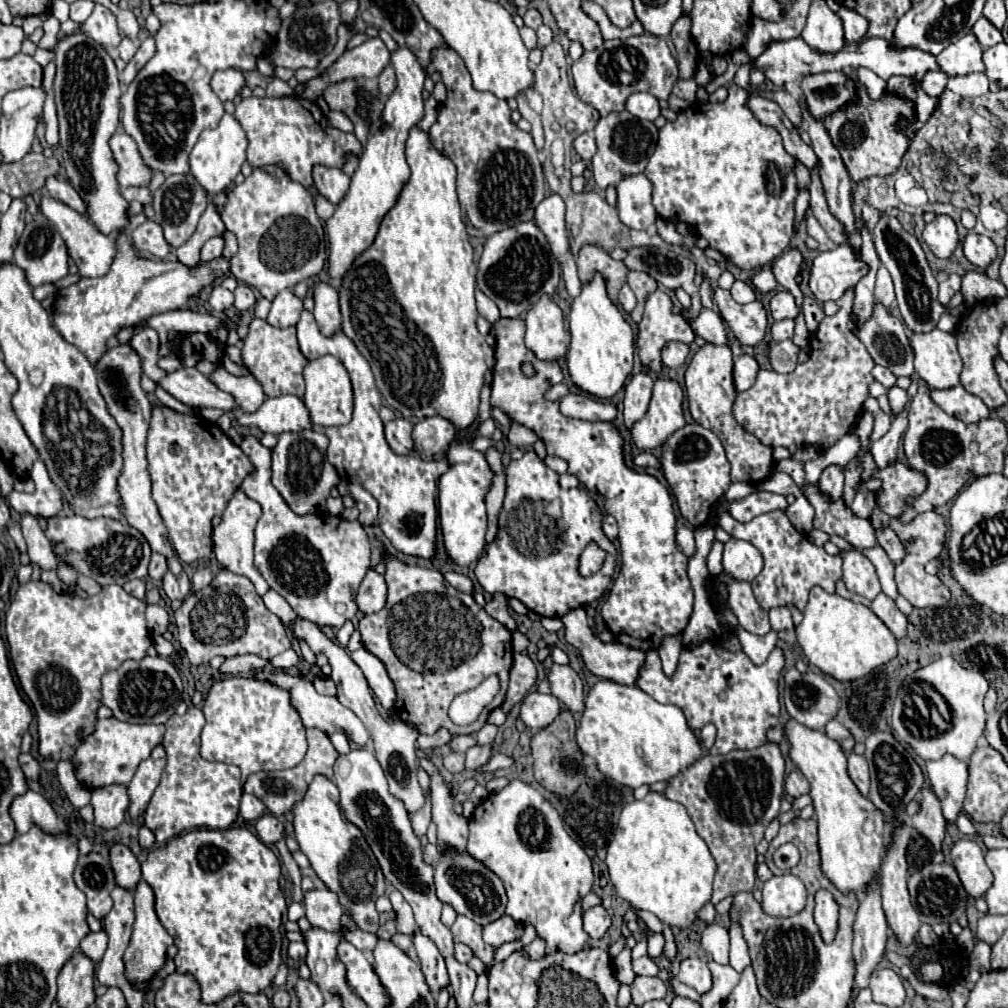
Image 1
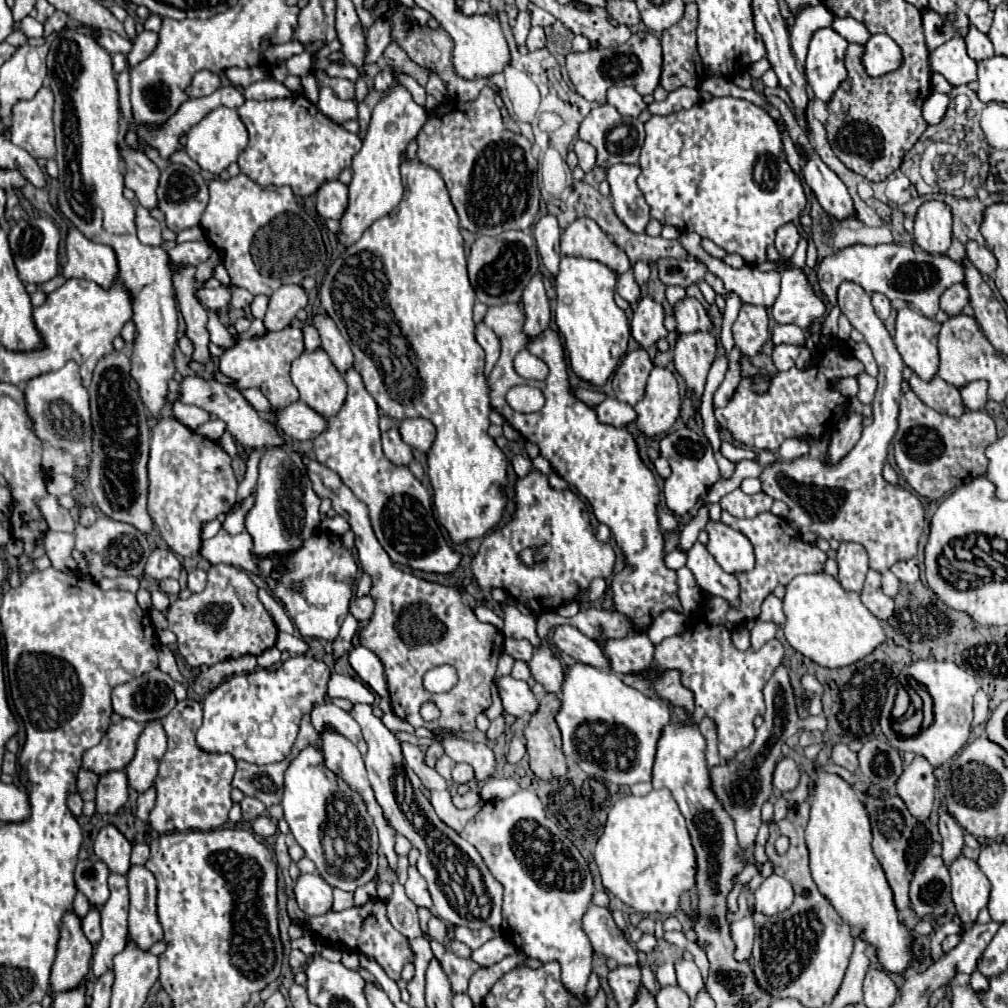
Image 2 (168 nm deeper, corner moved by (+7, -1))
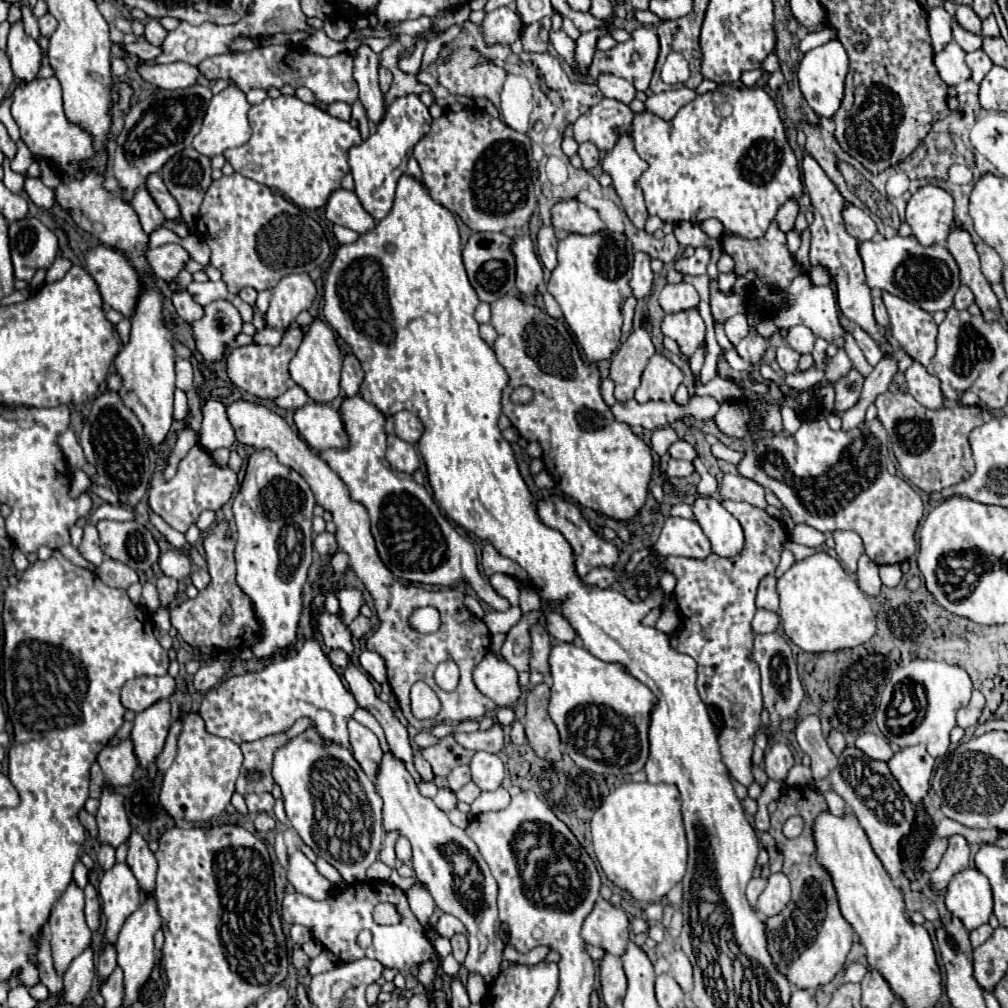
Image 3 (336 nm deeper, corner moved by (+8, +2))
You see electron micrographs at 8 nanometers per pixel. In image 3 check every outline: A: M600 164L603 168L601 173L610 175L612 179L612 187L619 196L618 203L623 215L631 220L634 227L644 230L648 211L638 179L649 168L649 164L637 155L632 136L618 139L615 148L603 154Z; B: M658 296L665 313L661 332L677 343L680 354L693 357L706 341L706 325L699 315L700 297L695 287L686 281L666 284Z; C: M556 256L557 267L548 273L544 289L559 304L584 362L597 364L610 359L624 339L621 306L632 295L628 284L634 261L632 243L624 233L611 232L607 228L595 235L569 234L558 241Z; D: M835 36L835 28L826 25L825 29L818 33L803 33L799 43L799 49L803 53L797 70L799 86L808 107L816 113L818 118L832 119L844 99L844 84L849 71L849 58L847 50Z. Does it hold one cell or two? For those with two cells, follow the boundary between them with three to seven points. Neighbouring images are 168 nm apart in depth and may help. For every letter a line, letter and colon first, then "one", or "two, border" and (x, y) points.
A: one
B: two, border (697, 310), (693, 308), (665, 314)
C: one
D: two, border (834, 37), (807, 50), (803, 54)

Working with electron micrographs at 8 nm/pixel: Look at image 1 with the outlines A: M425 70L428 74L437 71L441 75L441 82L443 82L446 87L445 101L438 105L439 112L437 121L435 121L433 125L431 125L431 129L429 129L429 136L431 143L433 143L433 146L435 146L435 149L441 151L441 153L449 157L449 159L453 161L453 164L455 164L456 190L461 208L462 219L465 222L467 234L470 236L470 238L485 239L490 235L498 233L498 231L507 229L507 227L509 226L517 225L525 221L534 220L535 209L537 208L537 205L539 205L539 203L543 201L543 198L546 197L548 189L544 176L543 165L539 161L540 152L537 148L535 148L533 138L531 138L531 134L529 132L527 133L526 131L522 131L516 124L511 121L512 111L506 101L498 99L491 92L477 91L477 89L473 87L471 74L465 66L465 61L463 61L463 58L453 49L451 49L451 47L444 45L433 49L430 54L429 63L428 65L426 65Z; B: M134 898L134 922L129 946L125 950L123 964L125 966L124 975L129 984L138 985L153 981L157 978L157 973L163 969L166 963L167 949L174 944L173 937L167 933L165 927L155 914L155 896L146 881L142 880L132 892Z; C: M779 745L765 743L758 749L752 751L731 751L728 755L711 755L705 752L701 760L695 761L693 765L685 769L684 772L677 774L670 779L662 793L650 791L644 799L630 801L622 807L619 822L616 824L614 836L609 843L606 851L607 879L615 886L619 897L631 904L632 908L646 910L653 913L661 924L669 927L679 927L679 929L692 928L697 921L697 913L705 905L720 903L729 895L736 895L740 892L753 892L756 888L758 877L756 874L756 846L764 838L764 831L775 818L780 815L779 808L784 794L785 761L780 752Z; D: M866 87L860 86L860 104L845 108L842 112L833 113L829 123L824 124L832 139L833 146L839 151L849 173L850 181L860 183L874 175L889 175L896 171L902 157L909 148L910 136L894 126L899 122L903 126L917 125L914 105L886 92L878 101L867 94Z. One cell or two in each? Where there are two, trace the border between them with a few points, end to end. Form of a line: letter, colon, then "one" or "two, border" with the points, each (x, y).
A: one
B: one
C: two, border (662, 793), (686, 810), (696, 832), (716, 863), (710, 903)
D: one

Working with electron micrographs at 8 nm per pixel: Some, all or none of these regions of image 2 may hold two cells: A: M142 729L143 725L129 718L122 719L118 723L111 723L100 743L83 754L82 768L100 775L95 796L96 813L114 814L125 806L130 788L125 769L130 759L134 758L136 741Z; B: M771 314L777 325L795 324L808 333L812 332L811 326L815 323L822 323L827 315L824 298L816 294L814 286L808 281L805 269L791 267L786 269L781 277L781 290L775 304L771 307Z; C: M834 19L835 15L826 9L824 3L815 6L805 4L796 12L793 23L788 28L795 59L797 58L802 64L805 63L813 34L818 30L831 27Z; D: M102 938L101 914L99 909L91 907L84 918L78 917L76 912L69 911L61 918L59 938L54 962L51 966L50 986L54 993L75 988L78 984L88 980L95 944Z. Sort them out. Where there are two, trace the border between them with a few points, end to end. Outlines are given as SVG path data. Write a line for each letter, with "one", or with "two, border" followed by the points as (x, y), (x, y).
A: two, border (124, 770), (107, 770), (100, 775)
B: one
C: one
D: two, border (81, 919), (81, 929), (94, 945)

